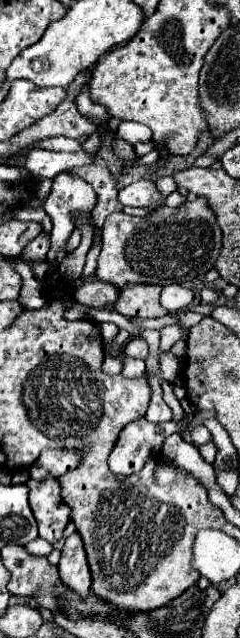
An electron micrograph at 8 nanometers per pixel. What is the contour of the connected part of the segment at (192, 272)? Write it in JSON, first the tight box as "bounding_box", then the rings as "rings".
{"bounding_box":[96,199,222,289],"rings":[[[206,199],[184,203],[178,209],[160,207],[148,217],[130,217],[126,213],[112,213],[102,227],[102,251],[98,257],[96,277],[116,289],[130,283],[170,285],[186,283],[214,267],[222,247],[222,231],[216,223]]]}

